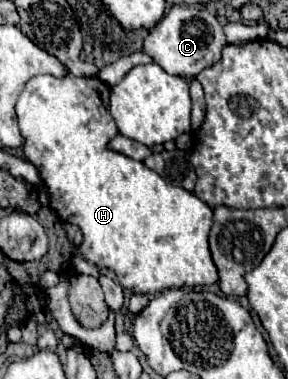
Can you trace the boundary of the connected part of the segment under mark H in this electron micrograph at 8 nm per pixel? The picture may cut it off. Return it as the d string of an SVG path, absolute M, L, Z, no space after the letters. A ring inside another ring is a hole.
M35 76L31 78L21 96L19 96L19 102L17 102L17 118L19 118L19 128L21 128L21 134L25 136L25 158L29 162L33 162L37 168L39 168L39 174L49 190L49 200L51 200L51 208L57 212L59 218L67 220L67 222L73 222L73 224L79 224L81 232L83 232L83 242L81 242L81 254L85 260L97 264L99 268L109 268L115 272L119 284L135 294L157 294L157 292L163 292L163 290L169 290L169 288L183 288L183 286L209 286L209 284L215 284L219 280L219 274L217 274L217 268L211 260L211 252L209 252L209 230L211 230L211 224L213 224L213 210L203 202L199 200L197 196L193 196L193 192L185 190L185 188L179 188L179 186L169 186L157 172L149 170L143 162L137 162L129 156L123 156L119 152L113 152L113 150L107 150L107 142L109 138L113 138L117 134L117 126L109 114L109 110L103 106L103 100L99 96L99 90L95 90L95 84L101 84L97 78L79 78L79 76L65 76L65 78L55 78L55 76Z

